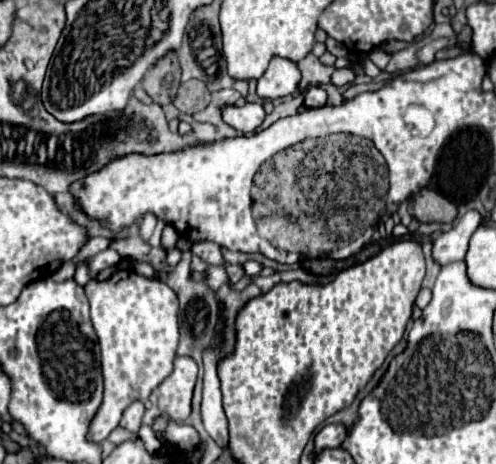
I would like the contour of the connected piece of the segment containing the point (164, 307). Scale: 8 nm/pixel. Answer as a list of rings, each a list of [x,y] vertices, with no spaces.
[[[116,270],[108,280],[90,280],[86,286],[86,296],[90,302],[90,320],[98,334],[102,352],[102,374],[104,374],[104,402],[96,412],[88,438],[92,442],[102,442],[120,424],[122,412],[134,402],[144,402],[150,392],[172,372],[172,360],[178,348],[178,296],[176,292],[156,278],[146,278],[134,270]]]

